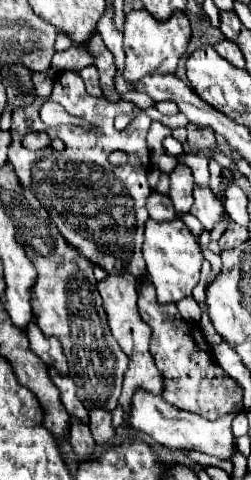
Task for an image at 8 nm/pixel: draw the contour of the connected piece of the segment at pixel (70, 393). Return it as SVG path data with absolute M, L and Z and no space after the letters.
M48 367L48 371L50 371L50 377L52 377L54 385L60 389L62 405L64 405L70 413L74 413L76 417L80 417L80 419L84 417L84 419L88 421L88 411L84 409L84 405L82 405L80 399L76 397L76 385L74 385L72 377L70 377L70 375L60 375L54 367Z

